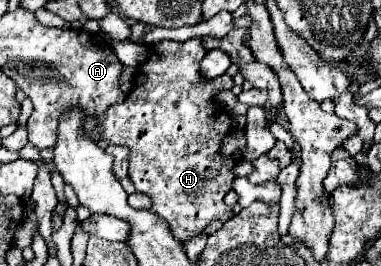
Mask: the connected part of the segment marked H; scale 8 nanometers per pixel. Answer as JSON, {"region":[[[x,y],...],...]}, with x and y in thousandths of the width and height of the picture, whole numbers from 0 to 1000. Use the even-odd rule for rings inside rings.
{"region":[[[493,147],[493,154],[483,154],[483,162],[467,162],[467,154],[420,154],[420,162],[409,162],[404,177],[388,184],[388,229],[367,244],[357,320],[352,320],[352,335],[331,357],[331,372],[325,372],[320,387],[310,387],[310,395],[294,395],[283,417],[273,417],[273,425],[262,425],[262,432],[252,440],[257,477],[262,477],[262,508],[268,508],[273,530],[299,538],[299,545],[331,545],[331,553],[341,560],[341,598],[336,598],[336,605],[341,605],[341,643],[336,643],[336,665],[341,665],[346,688],[357,695],[357,718],[373,718],[373,726],[383,726],[383,733],[399,748],[394,793],[415,801],[415,808],[446,846],[446,868],[457,876],[457,891],[462,891],[467,906],[488,906],[488,898],[499,898],[499,891],[525,883],[530,861],[535,861],[556,823],[598,831],[598,823],[609,816],[604,778],[593,778],[583,748],[588,748],[588,733],[604,718],[604,680],[614,673],[609,628],[614,628],[619,605],[614,605],[614,598],[588,598],[588,590],[577,590],[577,575],[572,575],[572,553],[577,553],[577,538],[583,538],[583,515],[604,492],[604,432],[598,432],[593,417],[583,417],[583,410],[567,395],[562,350],[567,350],[567,342],[604,338],[614,323],[614,305],[612,293],[593,274],[556,301],[530,297],[530,282],[525,282],[525,222],[530,222],[530,214],[535,214],[535,192],[530,192],[530,169],[520,169],[520,147]]]}

